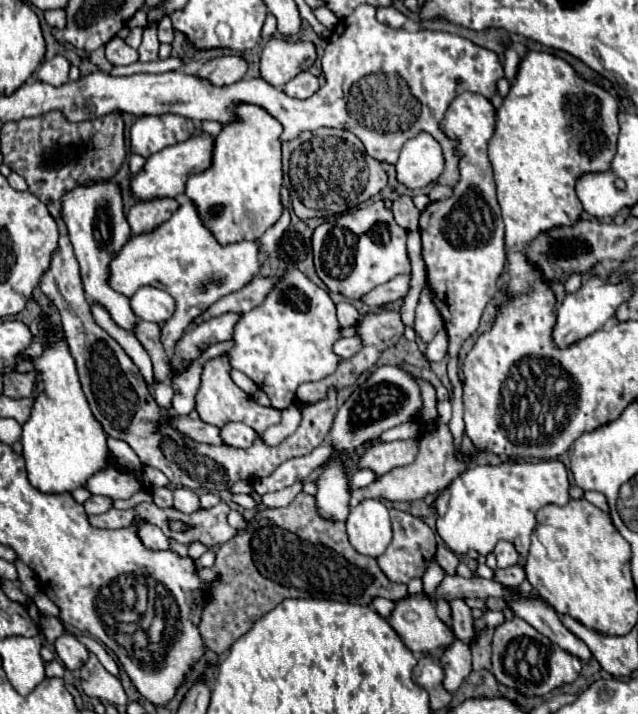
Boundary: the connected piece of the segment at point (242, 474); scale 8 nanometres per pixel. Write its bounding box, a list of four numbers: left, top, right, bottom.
[39,218,337,490]

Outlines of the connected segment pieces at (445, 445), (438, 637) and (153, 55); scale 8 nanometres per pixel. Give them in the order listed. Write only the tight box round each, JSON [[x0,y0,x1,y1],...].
[[349,424,465,508],[389,594,453,658],[139,22,159,62]]

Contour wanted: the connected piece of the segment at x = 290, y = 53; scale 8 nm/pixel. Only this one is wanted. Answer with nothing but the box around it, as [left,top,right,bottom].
[261,38,317,88]

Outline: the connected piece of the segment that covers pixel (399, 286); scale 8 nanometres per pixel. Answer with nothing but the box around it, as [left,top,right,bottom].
[361,276,409,308]

